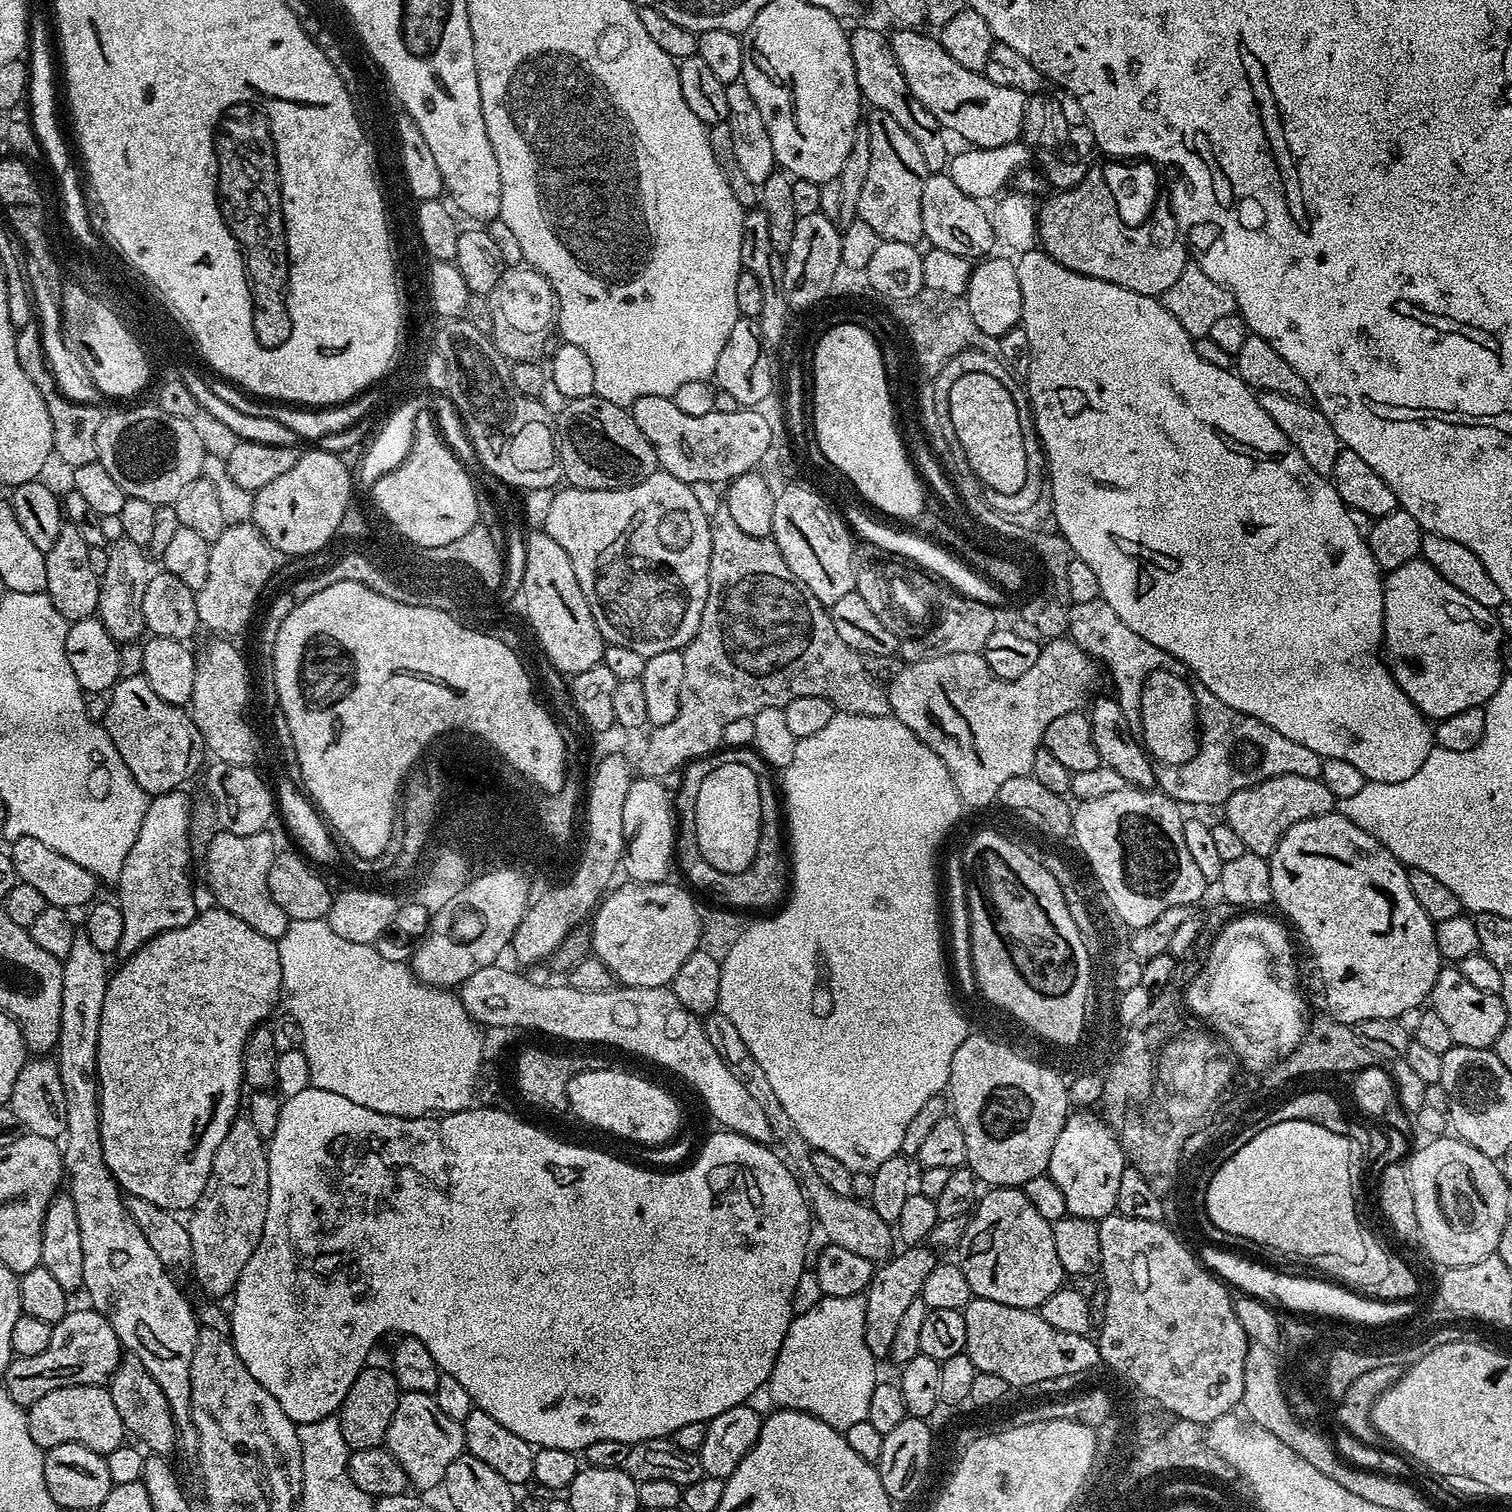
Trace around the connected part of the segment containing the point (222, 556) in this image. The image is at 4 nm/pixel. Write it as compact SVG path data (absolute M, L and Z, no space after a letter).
M229 524L225 527L223 534L210 544L210 574L206 574L206 586L196 593L196 605L198 606L198 618L200 628L209 628L212 634L219 634L224 638L235 637L235 632L240 632L252 620L252 607L260 596L260 591L268 584L272 571L276 568L278 553L267 544L263 534L256 529L256 525Z

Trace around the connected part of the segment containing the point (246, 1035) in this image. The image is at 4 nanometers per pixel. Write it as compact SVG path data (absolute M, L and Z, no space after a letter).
M211 906L205 910L197 911L196 917L189 924L181 928L167 928L165 932L158 933L152 940L147 940L137 952L131 953L127 957L128 960L120 969L113 971L108 977L108 985L106 986L106 1002L102 1002L102 1022L98 1030L98 1066L96 1067L96 1079L100 1082L100 1141L102 1142L102 1158L106 1162L106 1166L110 1170L110 1174L115 1178L117 1184L129 1197L137 1196L152 1202L156 1206L165 1208L168 1212L175 1214L187 1213L192 1210L202 1195L202 1190L206 1187L207 1179L210 1178L211 1164L214 1162L215 1151L222 1143L222 1138L226 1137L227 1131L231 1124L235 1122L238 1113L242 1108L242 1096L240 1100L240 1088L245 1087L244 1082L244 1047L250 1038L250 1034L256 1028L261 1027L265 1023L264 1020L276 1008L276 1003L281 1003L282 989L282 962L280 961L280 949L277 941L266 938L266 934L258 934L258 930L253 930L252 927L246 926L246 922L242 922L242 918L238 918L234 914L230 914L224 908L219 906Z

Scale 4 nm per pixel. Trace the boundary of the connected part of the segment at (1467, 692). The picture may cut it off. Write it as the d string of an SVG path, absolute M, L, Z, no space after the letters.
M1417 558L1398 566L1383 577L1384 581L1384 643L1392 676L1408 695L1410 702L1429 721L1450 718L1450 714L1462 714L1462 710L1479 708L1498 690L1506 673L1500 663L1502 633L1496 613L1486 606L1478 606L1474 598L1466 598L1462 590L1454 590L1442 574Z

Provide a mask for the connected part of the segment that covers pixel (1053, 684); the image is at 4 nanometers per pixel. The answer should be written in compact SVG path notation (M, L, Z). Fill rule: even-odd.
M1071 638L1049 639L1041 647L1038 662L1017 680L999 680L979 652L942 654L922 662L905 663L897 677L887 685L888 706L891 715L942 758L959 793L985 792L992 798L1010 778L1031 773L1034 754L1043 745L1046 726L1050 726L1054 718L1062 718L1062 714L1078 712L1085 707L1089 699L1088 664L1090 657Z

